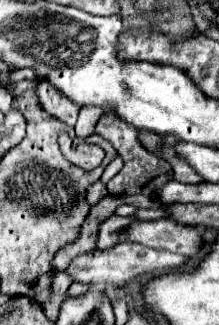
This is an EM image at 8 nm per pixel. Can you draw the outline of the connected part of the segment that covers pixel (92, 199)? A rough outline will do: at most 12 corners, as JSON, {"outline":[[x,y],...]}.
{"outline":[[98,181],[86,191],[90,205],[96,205],[108,195],[106,187]]}

